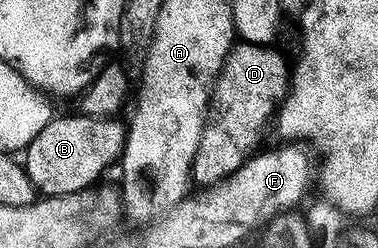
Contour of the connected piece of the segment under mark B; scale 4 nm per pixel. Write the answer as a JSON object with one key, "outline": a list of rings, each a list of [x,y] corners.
{"outline":[[[57,115],[23,149],[22,165],[24,172],[41,197],[75,196],[83,193],[112,163],[119,161],[124,154],[126,124],[120,118],[106,116]]]}

